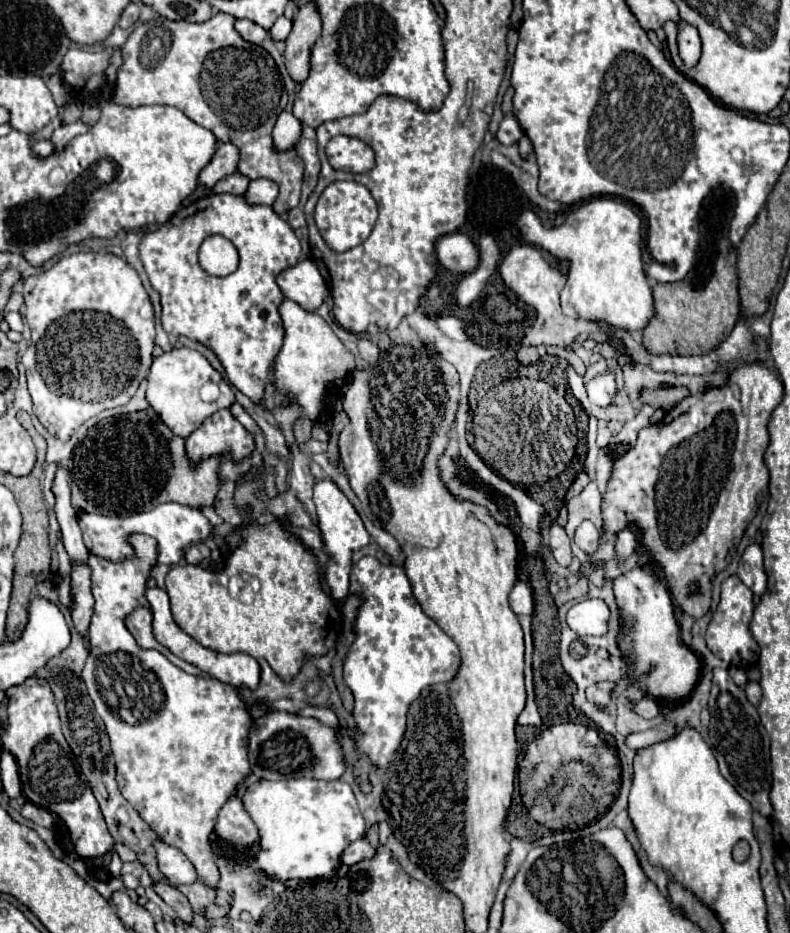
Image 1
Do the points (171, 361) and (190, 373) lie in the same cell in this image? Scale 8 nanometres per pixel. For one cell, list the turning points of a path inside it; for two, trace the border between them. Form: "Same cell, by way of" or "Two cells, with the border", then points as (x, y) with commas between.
Same cell, by way of (187, 378)

